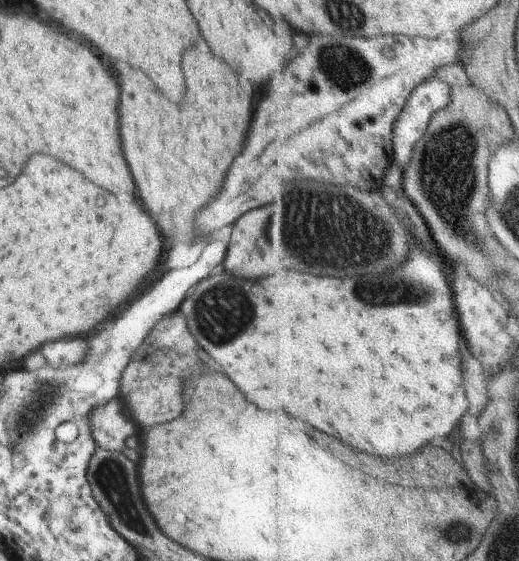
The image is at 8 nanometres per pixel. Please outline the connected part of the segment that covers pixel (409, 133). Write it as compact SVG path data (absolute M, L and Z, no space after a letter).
M432 77L428 81L424 81L413 96L408 100L406 109L400 116L397 128L394 129L394 147L395 147L395 165L406 169L414 157L414 151L417 143L428 133L430 129L430 121L432 115L441 109L446 109L454 99L453 88L446 81L439 77Z

